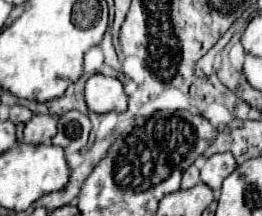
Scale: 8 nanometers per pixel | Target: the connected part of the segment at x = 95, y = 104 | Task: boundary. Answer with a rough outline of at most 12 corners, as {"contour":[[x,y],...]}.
{"contour":[[102,74],[86,82],[86,104],[96,114],[128,108],[122,82]]}

